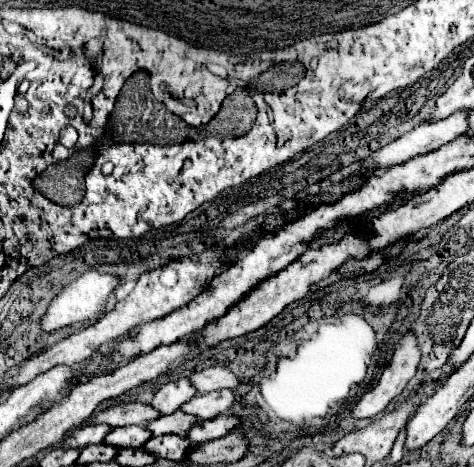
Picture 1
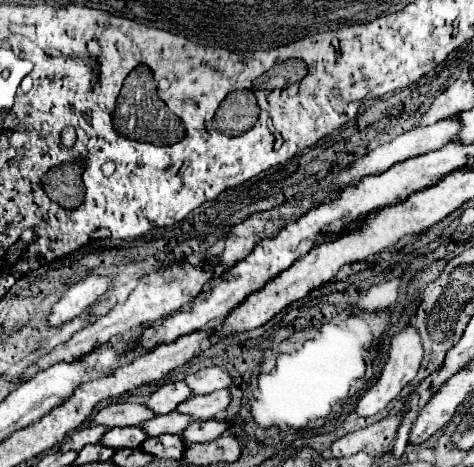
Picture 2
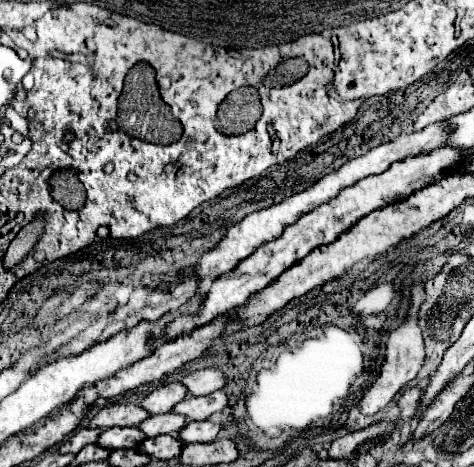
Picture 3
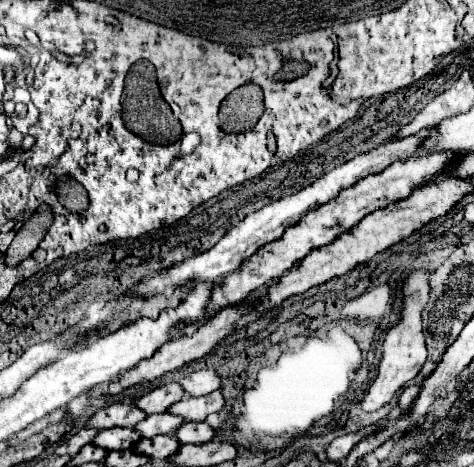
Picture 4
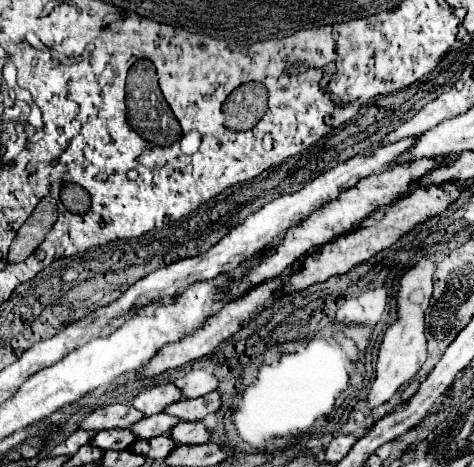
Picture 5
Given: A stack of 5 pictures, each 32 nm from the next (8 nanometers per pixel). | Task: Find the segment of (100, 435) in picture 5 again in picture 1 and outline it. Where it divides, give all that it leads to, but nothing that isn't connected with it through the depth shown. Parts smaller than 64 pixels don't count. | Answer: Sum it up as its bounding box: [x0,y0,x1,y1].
[104,426,152,448]

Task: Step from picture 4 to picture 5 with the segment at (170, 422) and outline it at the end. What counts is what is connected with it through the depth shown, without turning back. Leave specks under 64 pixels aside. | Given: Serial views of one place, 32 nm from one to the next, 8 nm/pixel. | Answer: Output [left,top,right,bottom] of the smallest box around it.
[130,412,180,438]

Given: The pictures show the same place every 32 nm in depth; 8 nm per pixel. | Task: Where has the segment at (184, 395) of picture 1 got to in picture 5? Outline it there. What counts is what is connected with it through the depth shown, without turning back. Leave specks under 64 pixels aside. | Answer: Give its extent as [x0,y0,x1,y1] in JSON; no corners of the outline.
[132,384,180,416]

